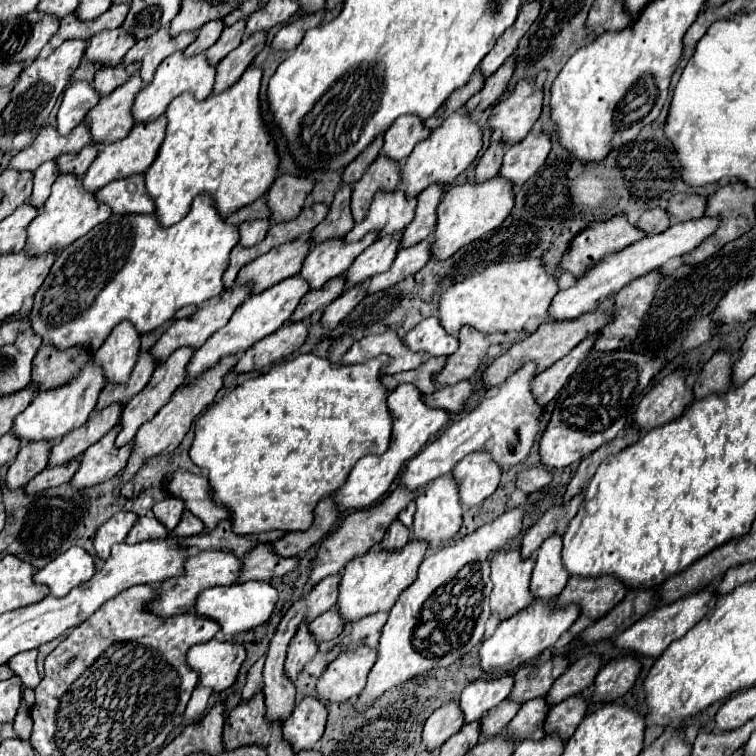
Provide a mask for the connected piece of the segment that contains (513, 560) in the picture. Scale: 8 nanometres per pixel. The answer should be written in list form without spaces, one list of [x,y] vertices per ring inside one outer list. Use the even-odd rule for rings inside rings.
[[[502,549],[492,555],[490,579],[494,587],[490,593],[490,607],[500,613],[500,619],[512,617],[534,601],[530,595],[530,573],[534,569],[534,561],[534,557],[524,559],[518,549]]]

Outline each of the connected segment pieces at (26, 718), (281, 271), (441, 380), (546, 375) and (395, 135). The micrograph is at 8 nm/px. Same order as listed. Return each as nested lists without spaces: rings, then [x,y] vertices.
[[[22,692],[21,705],[13,721],[13,728],[17,733],[19,739],[28,740],[32,732],[32,726],[33,722],[30,715],[30,709],[25,704]]]
[[[308,235],[306,239],[294,239],[290,243],[274,247],[266,255],[258,257],[252,265],[242,267],[238,273],[236,285],[254,283],[252,293],[260,293],[264,287],[272,287],[282,279],[298,275],[306,255],[310,253],[310,247],[312,243]]]
[[[462,327],[458,333],[460,347],[446,357],[446,365],[440,373],[436,373],[434,381],[438,385],[452,385],[462,379],[470,379],[474,371],[480,367],[480,359],[486,355],[488,347],[502,341],[502,333],[484,335],[472,327]]]
[[[594,335],[586,337],[566,357],[562,357],[552,367],[548,367],[546,371],[542,371],[540,375],[534,377],[534,381],[532,381],[532,397],[536,399],[536,403],[540,407],[546,407],[546,403],[550,399],[554,399],[554,395],[566,385],[566,381],[572,377],[576,367],[588,357],[592,345],[594,345]]]
[[[404,115],[396,119],[396,123],[392,123],[392,127],[386,131],[382,151],[388,157],[404,163],[416,147],[416,143],[424,141],[428,135],[430,129],[424,125],[422,119],[418,119],[416,115]]]

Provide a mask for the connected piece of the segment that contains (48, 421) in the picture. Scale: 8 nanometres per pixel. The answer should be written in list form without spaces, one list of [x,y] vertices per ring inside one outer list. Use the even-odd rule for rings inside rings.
[[[90,359],[86,367],[82,367],[82,371],[76,375],[76,379],[70,379],[66,385],[60,385],[56,389],[38,391],[38,395],[26,407],[26,411],[16,417],[12,431],[16,433],[18,439],[22,439],[22,443],[40,441],[40,439],[62,439],[68,431],[88,421],[88,415],[96,407],[98,395],[104,385],[106,385],[106,377],[102,369],[94,365],[94,359]]]

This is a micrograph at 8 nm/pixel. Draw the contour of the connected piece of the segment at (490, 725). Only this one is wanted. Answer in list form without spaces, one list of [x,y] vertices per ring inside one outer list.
[[[504,699],[500,705],[496,705],[492,711],[488,711],[488,715],[482,717],[482,735],[498,735],[502,729],[506,729],[506,725],[518,713],[520,707],[522,707],[522,703]]]

